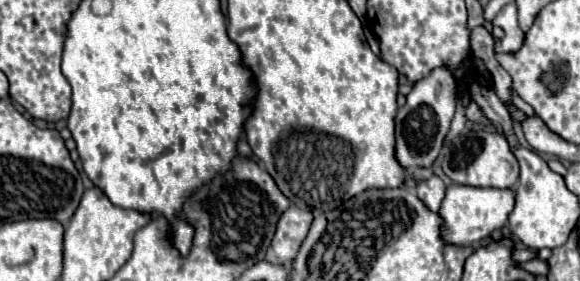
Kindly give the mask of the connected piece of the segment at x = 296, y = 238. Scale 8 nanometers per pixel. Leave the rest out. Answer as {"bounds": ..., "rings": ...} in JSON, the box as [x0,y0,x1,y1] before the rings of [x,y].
{"bounds":[265,205,313,265],"rings":[[[291,205],[277,221],[277,231],[275,231],[271,245],[267,247],[265,259],[269,263],[283,263],[283,265],[291,263],[295,259],[303,239],[307,237],[311,221],[313,221],[311,211]]]}

